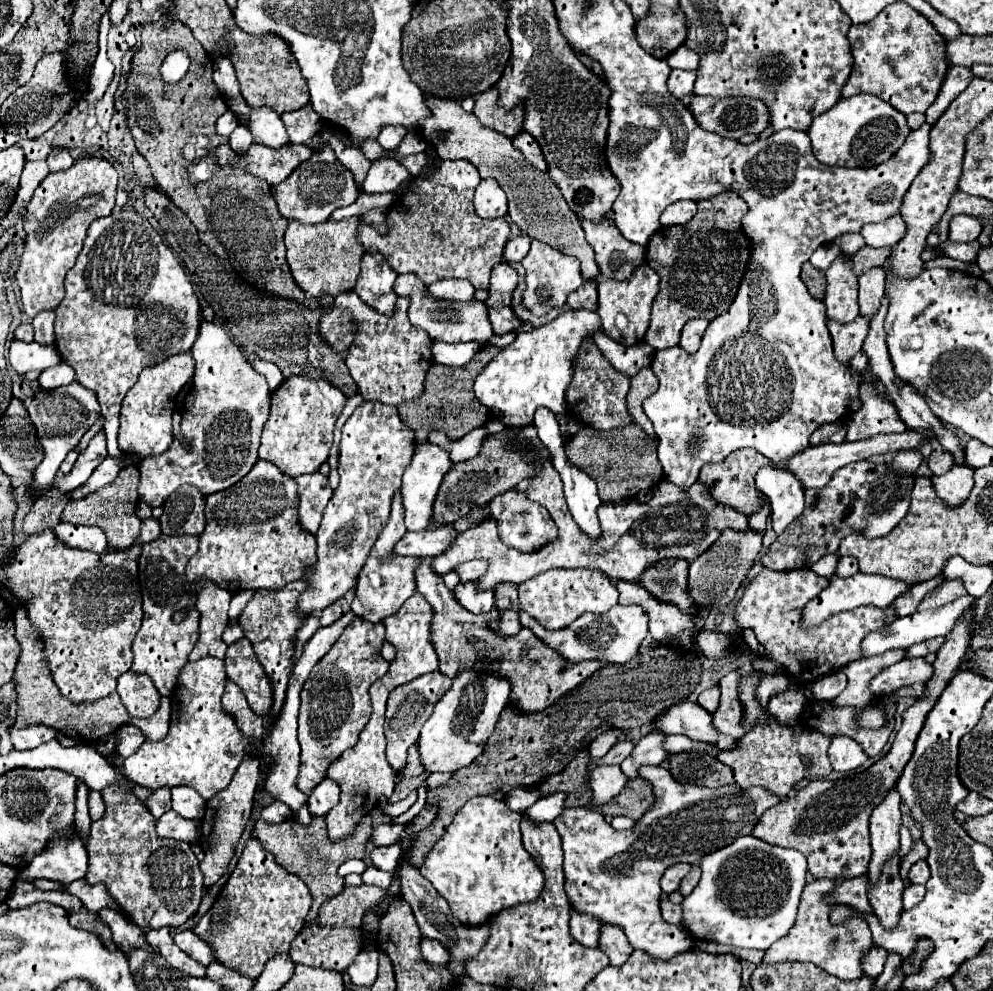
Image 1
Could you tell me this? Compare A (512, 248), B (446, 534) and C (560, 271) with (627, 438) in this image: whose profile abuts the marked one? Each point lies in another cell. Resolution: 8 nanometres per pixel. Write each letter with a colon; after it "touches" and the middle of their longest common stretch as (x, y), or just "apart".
A: apart
B: apart
C: apart

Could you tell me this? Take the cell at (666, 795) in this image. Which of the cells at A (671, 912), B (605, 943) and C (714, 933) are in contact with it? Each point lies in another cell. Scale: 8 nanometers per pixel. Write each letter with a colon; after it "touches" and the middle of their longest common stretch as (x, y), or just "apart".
A: touches (663, 916)
B: touches (623, 931)
C: touches (723, 846)

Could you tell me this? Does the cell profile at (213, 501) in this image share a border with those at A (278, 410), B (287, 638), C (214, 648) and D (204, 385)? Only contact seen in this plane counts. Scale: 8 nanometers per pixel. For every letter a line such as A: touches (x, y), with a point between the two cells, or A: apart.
A: touches (277, 467)
B: touches (279, 587)
C: touches (213, 583)
D: touches (235, 482)

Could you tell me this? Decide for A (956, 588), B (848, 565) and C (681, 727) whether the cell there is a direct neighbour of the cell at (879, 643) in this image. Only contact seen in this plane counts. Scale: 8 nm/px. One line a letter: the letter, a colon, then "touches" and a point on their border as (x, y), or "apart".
A: touches (941, 605)
B: apart
C: apart

